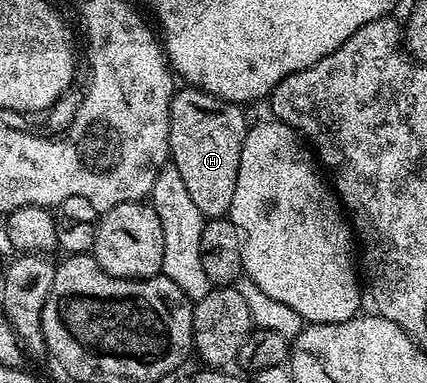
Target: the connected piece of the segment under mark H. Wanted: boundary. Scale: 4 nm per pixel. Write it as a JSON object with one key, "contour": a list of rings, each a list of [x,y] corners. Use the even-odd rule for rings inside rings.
{"contour":[[[184,86],[181,89],[181,92],[179,89],[173,95],[170,106],[170,163],[178,170],[178,174],[182,174],[182,183],[190,193],[190,202],[198,206],[205,218],[227,217],[234,202],[242,142],[250,127],[244,120],[245,109],[214,94],[206,94],[200,88]]]}

